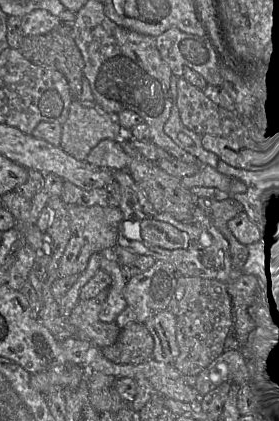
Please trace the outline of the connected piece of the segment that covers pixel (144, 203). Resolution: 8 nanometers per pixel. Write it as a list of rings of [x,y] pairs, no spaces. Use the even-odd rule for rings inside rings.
[[[126,169],[113,171],[113,178],[120,186],[119,209],[122,212],[116,246],[170,262],[177,268],[179,276],[197,276],[226,283],[233,278],[229,242],[204,210],[195,205],[191,220],[180,222],[168,213],[156,211]],[[134,221],[140,223],[140,233],[135,233]]]

